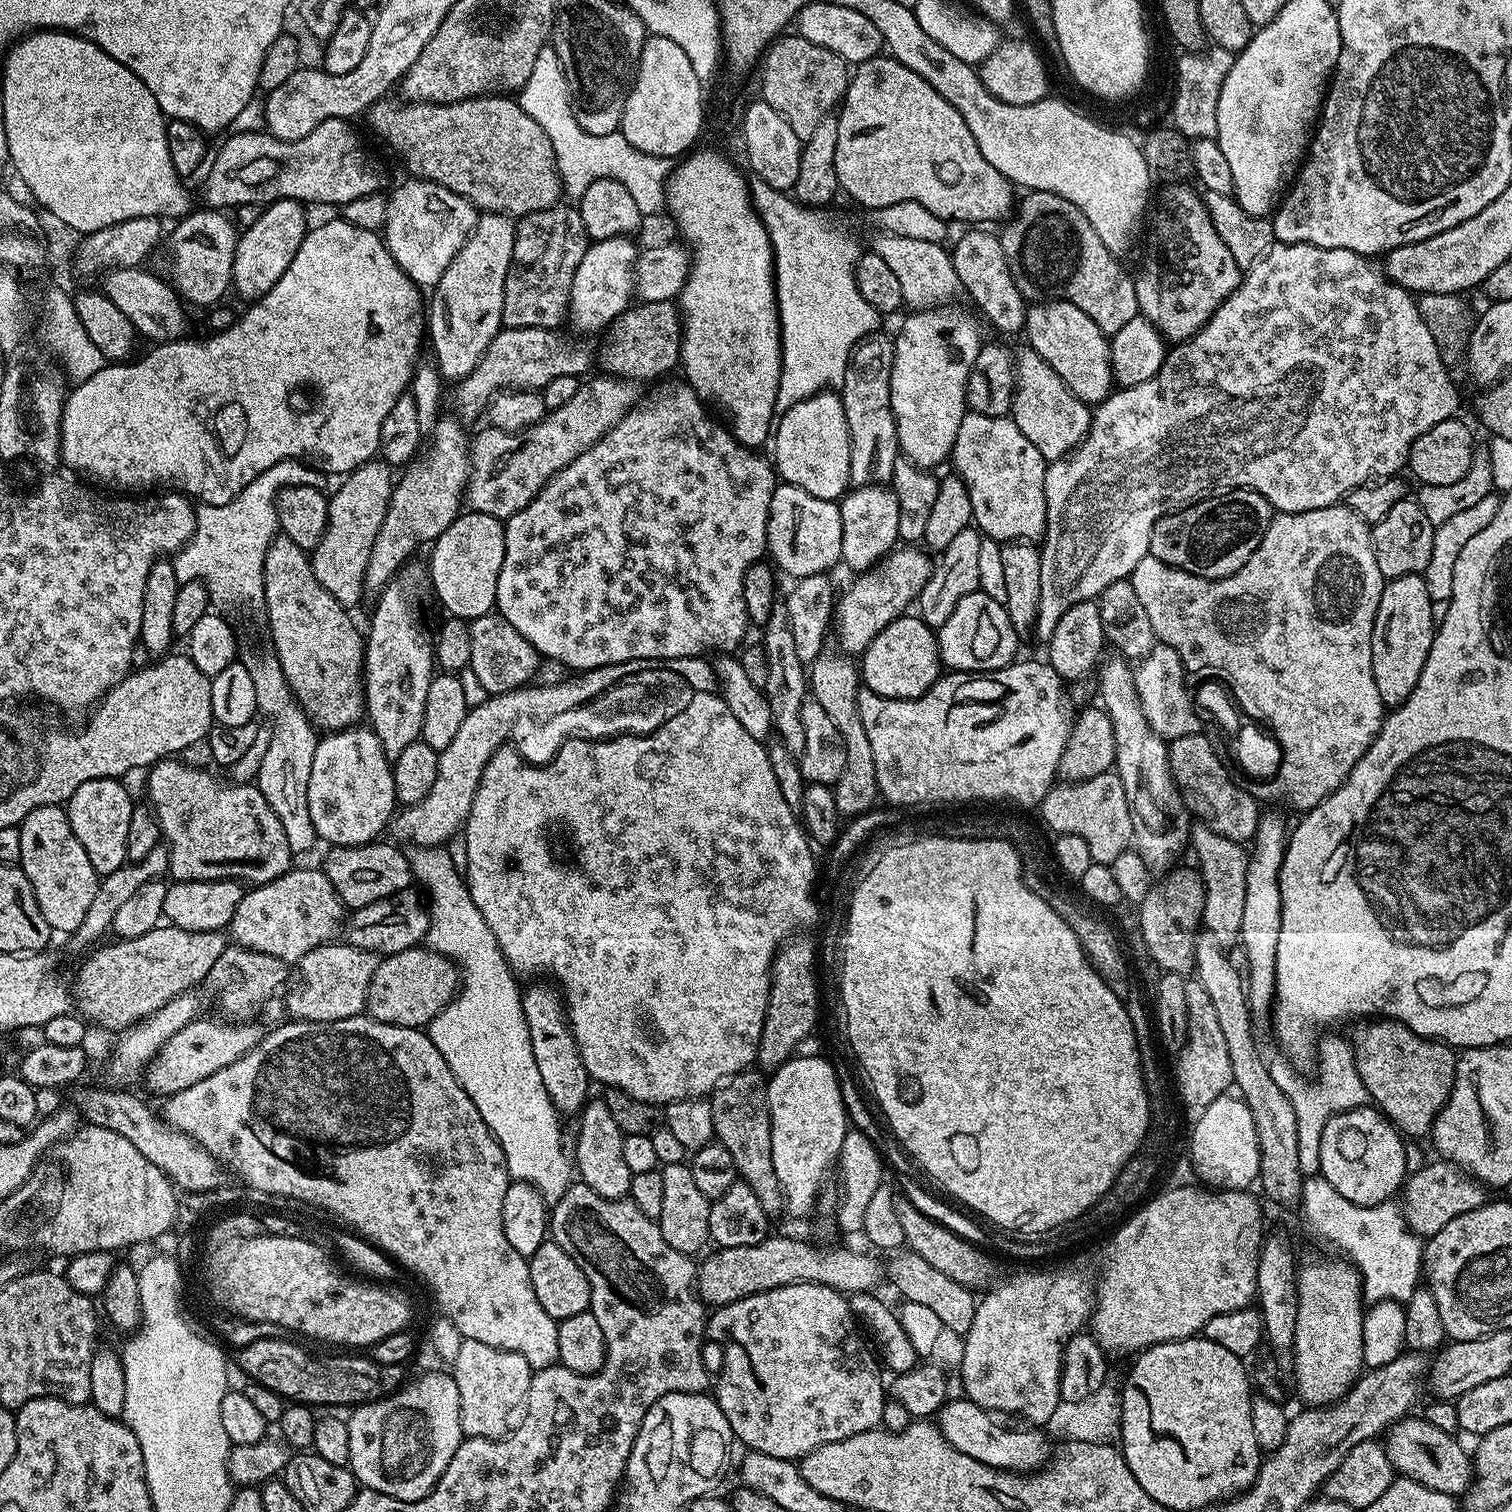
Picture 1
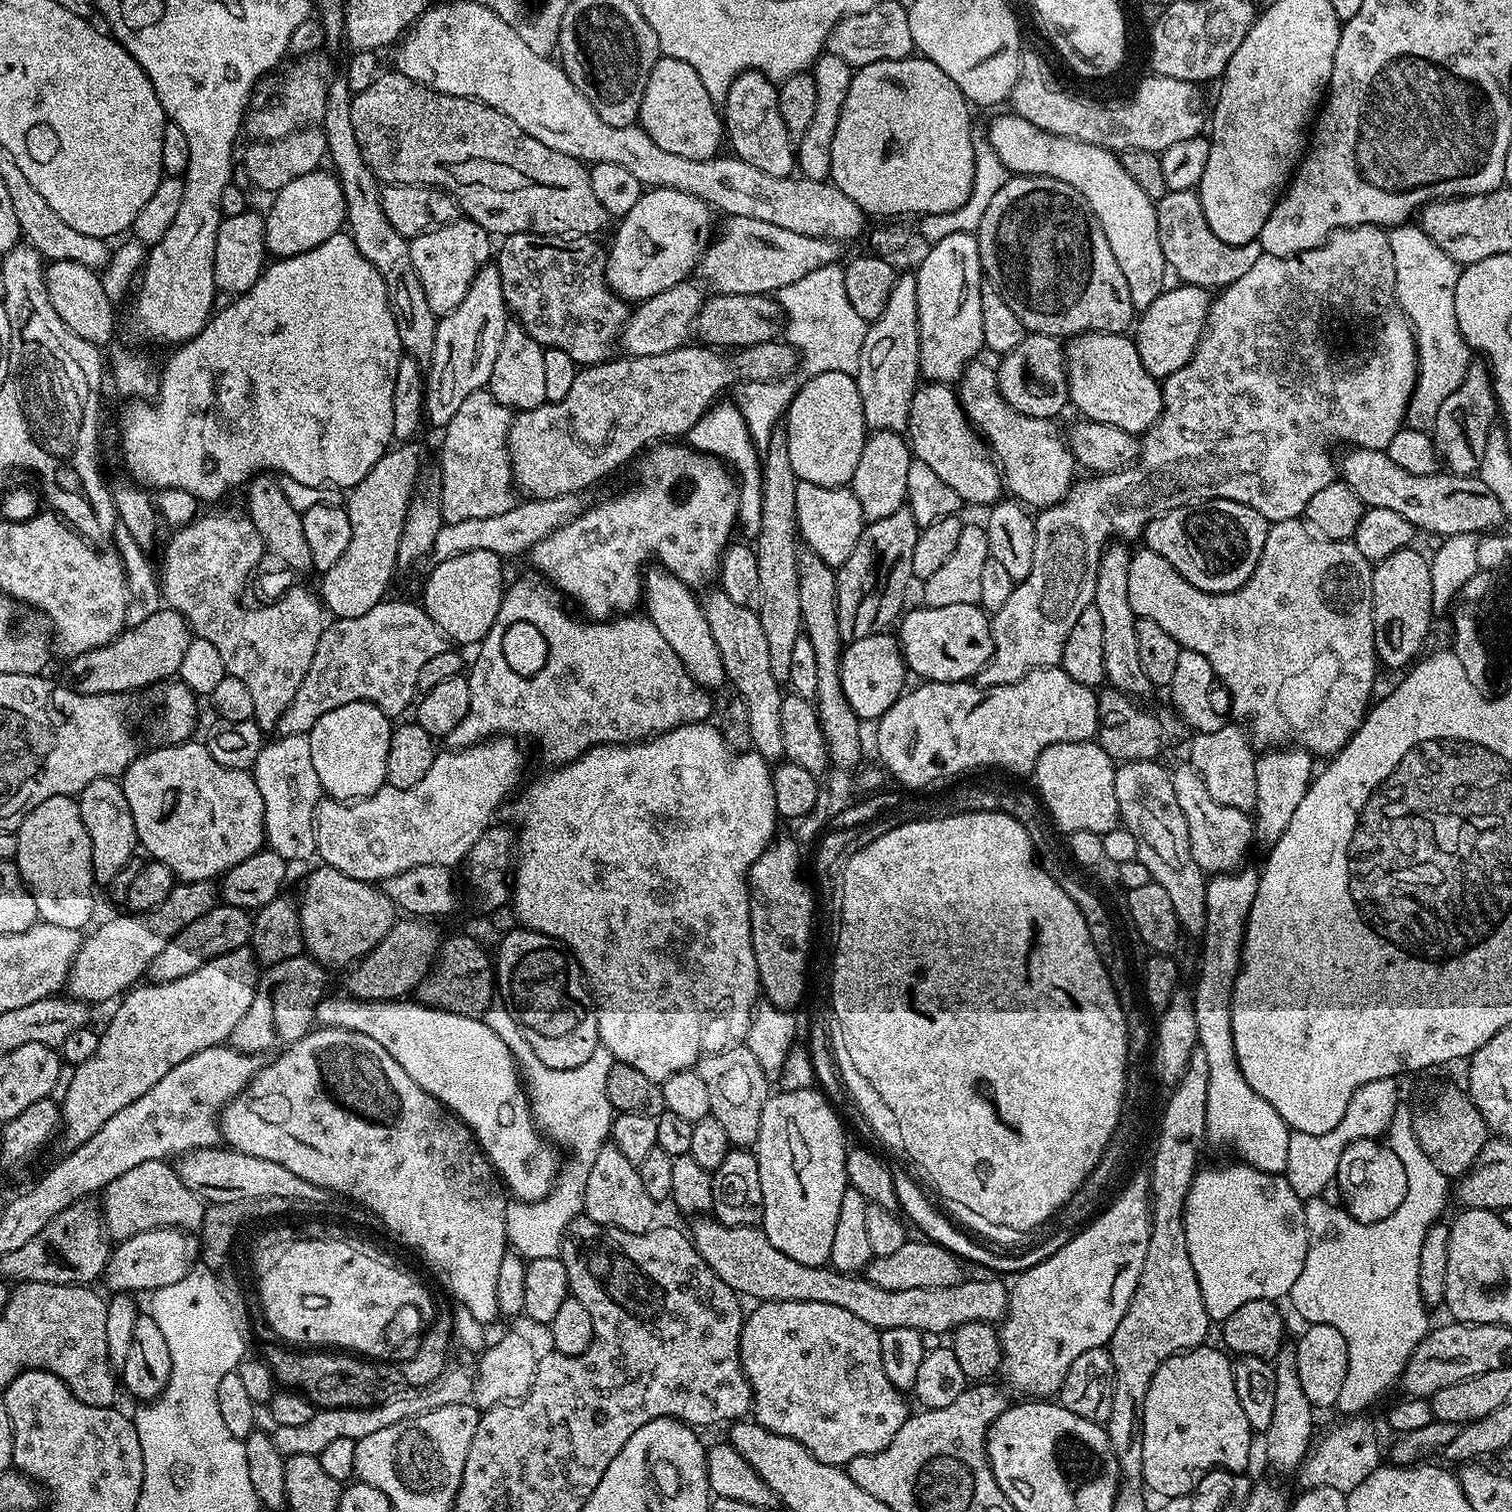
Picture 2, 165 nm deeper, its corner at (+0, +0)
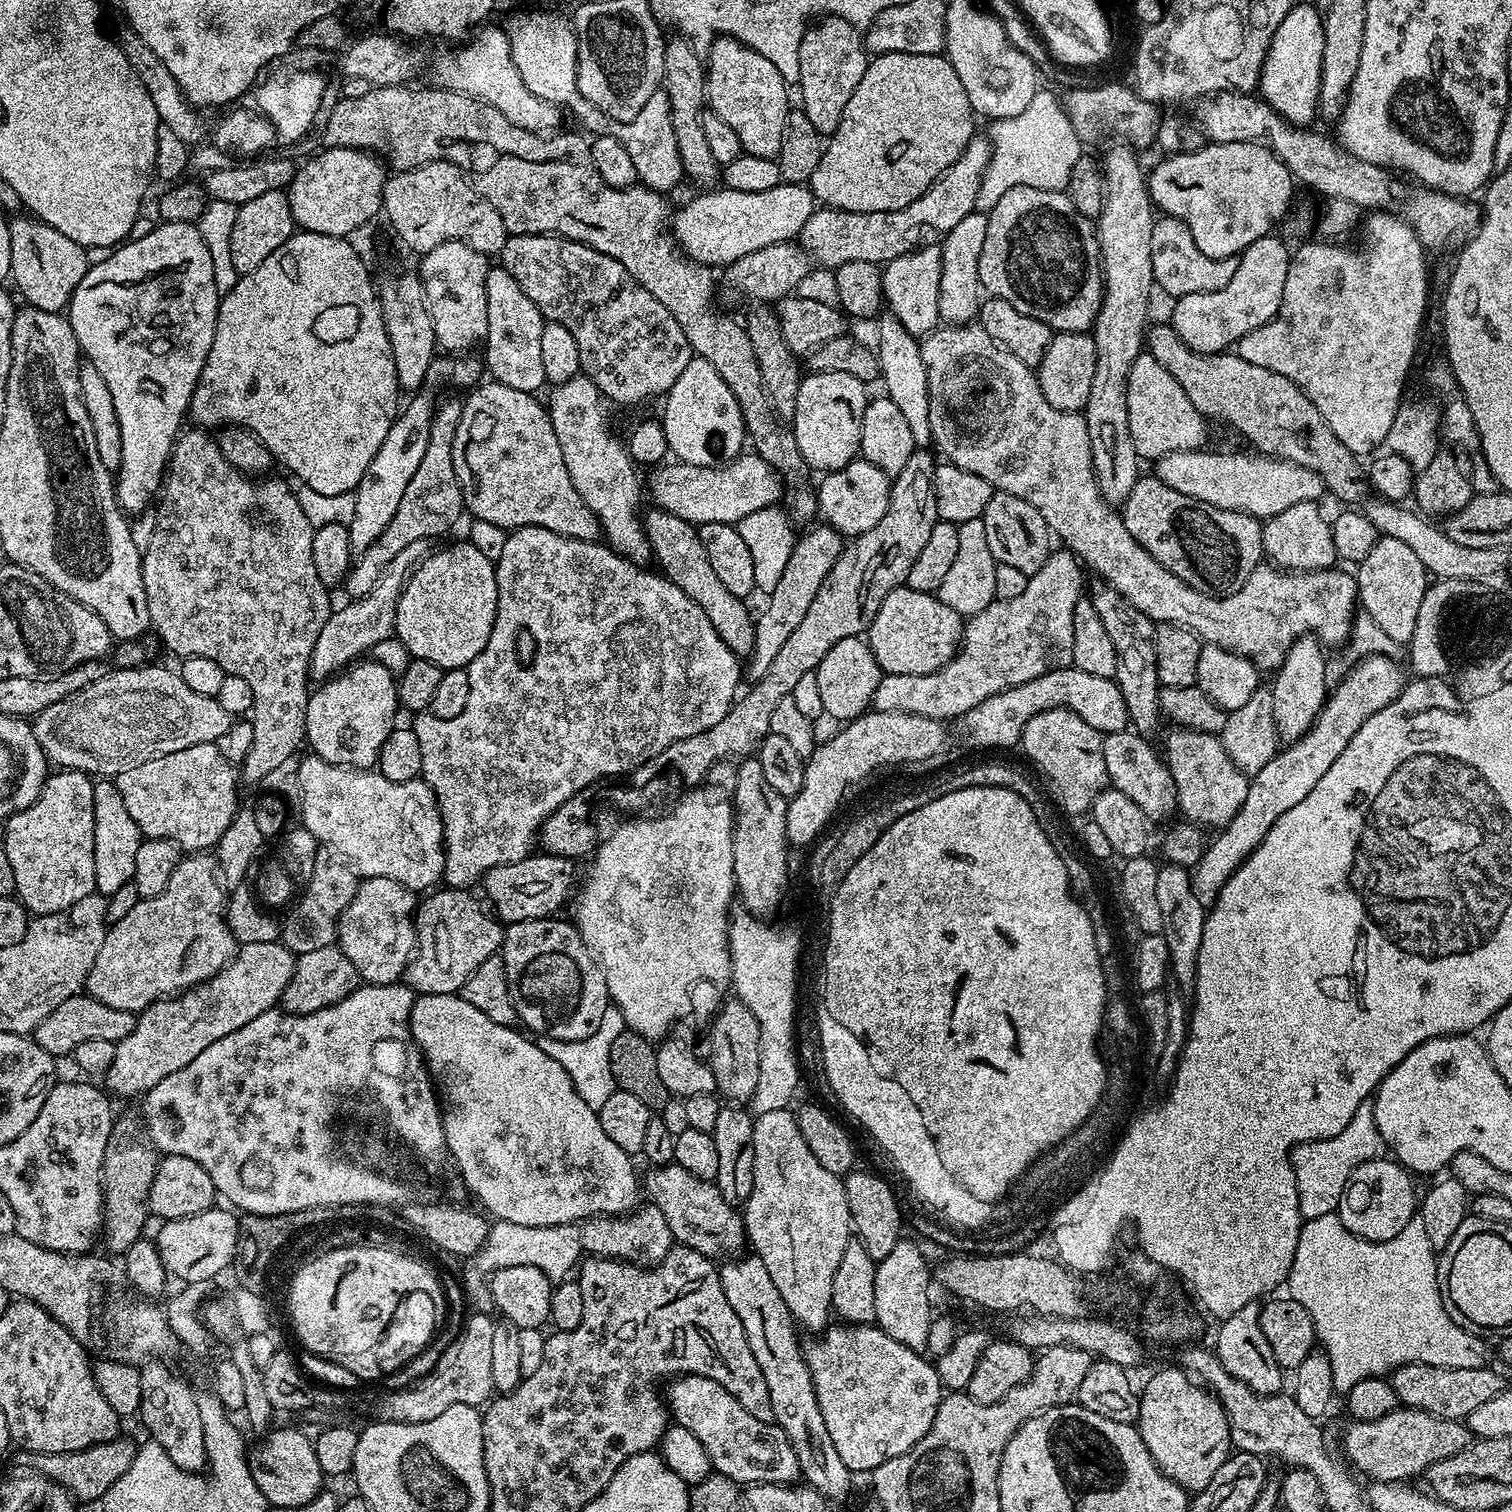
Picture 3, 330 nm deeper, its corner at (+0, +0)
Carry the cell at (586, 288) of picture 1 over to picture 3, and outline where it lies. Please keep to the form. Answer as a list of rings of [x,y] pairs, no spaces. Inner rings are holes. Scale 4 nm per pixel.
[[[780,183],[774,190],[761,190],[758,194],[742,194],[742,190],[730,190],[720,186],[715,190],[704,190],[701,196],[696,196],[685,208],[675,209],[674,219],[670,228],[676,238],[676,243],[684,249],[691,260],[709,266],[727,266],[746,254],[754,254],[754,250],[762,250],[762,246],[783,244],[799,237],[802,226],[816,211],[818,201],[812,194],[811,187],[802,184]]]

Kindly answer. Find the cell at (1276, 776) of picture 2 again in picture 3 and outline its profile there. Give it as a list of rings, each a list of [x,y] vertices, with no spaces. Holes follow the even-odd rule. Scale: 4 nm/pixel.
[[[1299,636],[1280,667],[1275,669],[1276,681],[1270,684],[1274,698],[1274,726],[1277,737],[1284,742],[1302,739],[1315,724],[1329,697],[1328,664],[1324,661],[1325,645],[1315,636]]]

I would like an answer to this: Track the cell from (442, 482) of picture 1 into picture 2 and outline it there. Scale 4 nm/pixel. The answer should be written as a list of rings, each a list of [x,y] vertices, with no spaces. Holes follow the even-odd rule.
[[[481,390],[470,394],[470,398],[465,398],[462,401],[462,406],[458,406],[458,411],[454,414],[454,418],[450,418],[450,422],[442,429],[444,441],[440,444],[438,467],[440,469],[440,513],[445,524],[450,522],[466,522],[469,518],[490,518],[490,514],[506,514],[506,510],[510,510],[518,502],[518,492],[514,487],[512,479],[512,463],[508,457],[508,431],[512,425],[512,417],[513,413],[509,408],[499,404],[486,390]]]

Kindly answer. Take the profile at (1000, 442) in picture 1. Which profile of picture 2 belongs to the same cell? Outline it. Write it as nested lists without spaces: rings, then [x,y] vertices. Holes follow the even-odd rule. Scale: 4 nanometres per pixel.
[[[924,382],[917,387],[910,402],[906,440],[913,457],[926,462],[942,482],[958,490],[965,505],[991,506],[1001,499],[1006,488],[1002,473],[990,455],[987,443],[969,423],[955,387],[935,382]]]

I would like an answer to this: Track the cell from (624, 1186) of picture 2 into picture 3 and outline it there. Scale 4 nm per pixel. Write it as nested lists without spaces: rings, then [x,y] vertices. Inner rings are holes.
[[[651,1202],[625,1212],[623,1216],[591,1216],[579,1225],[580,1246],[585,1253],[593,1256],[610,1256],[613,1260],[631,1262],[637,1266],[651,1266],[666,1258],[674,1246],[670,1226],[662,1218],[662,1210]]]

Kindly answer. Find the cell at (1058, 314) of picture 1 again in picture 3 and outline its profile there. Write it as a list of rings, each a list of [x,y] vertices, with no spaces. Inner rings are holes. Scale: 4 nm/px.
[[[1151,354],[1140,355],[1134,362],[1134,366],[1130,366],[1130,374],[1128,375],[1128,421],[1130,422],[1130,434],[1134,438],[1136,453],[1149,462],[1155,462],[1166,454],[1195,452],[1203,449],[1205,447],[1204,439],[1208,436],[1208,428],[1204,425],[1206,423],[1205,417],[1196,409],[1194,402],[1190,402],[1186,390],[1182,390],[1182,386],[1178,386],[1174,374],[1170,374],[1170,370],[1166,370],[1166,366],[1162,366],[1162,362],[1158,362]]]

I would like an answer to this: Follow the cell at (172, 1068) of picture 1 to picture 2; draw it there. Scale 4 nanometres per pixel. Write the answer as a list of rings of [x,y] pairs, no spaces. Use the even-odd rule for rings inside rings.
[[[307,954],[267,965],[259,973],[254,1002],[250,1002],[250,1010],[246,1010],[246,1014],[242,1014],[241,1020],[238,1021],[238,1026],[234,1026],[230,1037],[231,1047],[249,1054],[261,1054],[260,1052],[272,1054],[298,1042],[298,1038],[312,1031],[316,1007],[326,995],[324,972],[326,972],[325,965],[313,960]]]

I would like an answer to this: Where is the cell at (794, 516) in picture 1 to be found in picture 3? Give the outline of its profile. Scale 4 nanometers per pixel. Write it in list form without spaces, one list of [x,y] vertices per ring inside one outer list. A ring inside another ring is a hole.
[[[863,458],[850,461],[847,466],[838,469],[837,472],[827,473],[821,480],[824,481],[821,482],[820,488],[815,489],[819,515],[825,516],[828,519],[825,521],[845,538],[855,538],[866,530],[878,526],[878,522],[882,522],[882,518],[892,502],[892,485],[889,473],[882,471],[878,466],[874,466],[869,460]]]

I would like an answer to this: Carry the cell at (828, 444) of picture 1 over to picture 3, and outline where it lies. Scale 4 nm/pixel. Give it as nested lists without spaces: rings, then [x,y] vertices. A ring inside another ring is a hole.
[[[814,372],[801,379],[798,406],[791,416],[790,427],[809,469],[816,471],[817,468],[820,474],[837,472],[857,459],[864,411],[870,399],[864,388],[865,381],[837,372]]]

